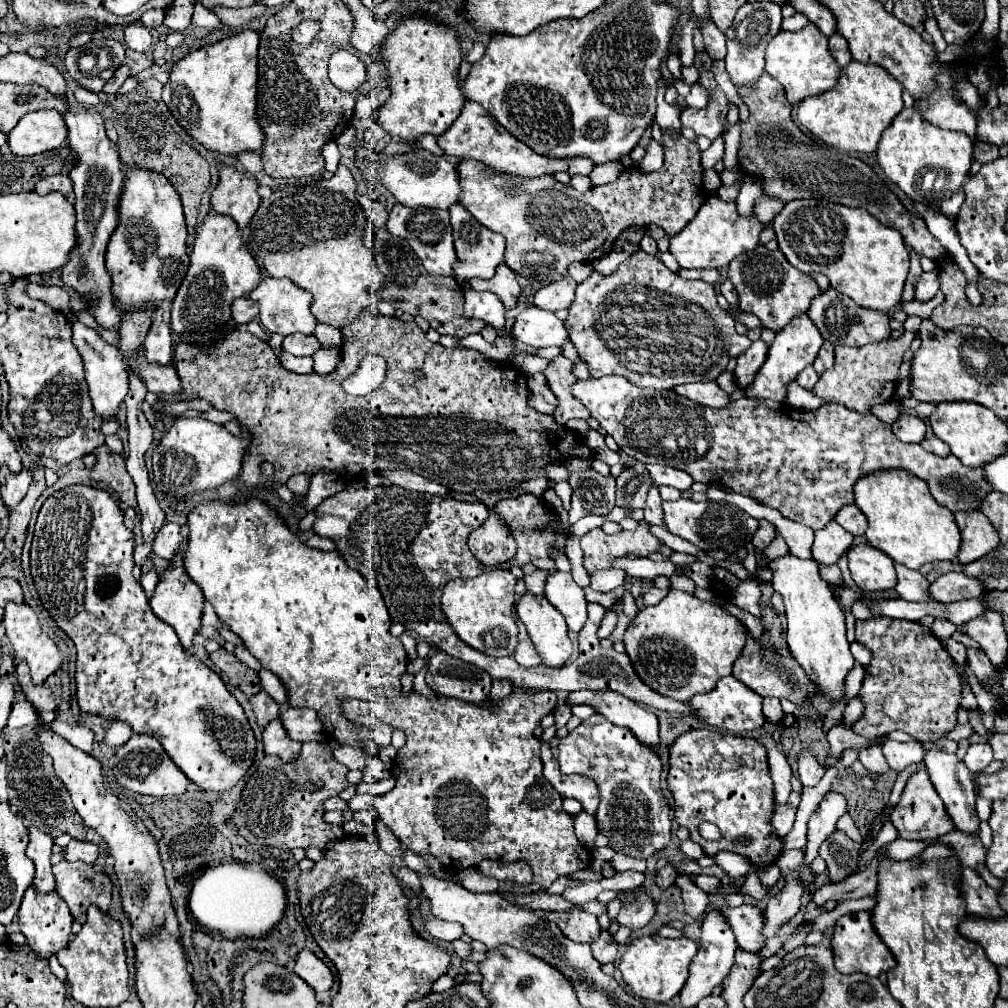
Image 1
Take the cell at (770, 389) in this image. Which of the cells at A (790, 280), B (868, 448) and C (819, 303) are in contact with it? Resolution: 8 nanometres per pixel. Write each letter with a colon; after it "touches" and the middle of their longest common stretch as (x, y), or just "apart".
A: touches (791, 319)
B: touches (765, 398)
C: touches (816, 326)

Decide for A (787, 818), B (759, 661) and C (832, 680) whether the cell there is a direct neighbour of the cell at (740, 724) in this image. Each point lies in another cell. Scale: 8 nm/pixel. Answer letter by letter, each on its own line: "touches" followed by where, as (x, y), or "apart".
A: apart
B: touches (747, 685)
C: apart

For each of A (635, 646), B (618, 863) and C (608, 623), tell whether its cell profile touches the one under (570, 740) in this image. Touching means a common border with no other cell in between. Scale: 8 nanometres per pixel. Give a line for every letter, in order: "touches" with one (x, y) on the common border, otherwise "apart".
A: apart
B: touches (630, 855)
C: apart

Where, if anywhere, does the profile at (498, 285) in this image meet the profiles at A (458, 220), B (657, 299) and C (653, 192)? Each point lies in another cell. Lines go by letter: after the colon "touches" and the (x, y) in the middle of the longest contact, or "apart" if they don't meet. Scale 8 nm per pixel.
A: touches (487, 278)
B: apart
C: touches (510, 268)

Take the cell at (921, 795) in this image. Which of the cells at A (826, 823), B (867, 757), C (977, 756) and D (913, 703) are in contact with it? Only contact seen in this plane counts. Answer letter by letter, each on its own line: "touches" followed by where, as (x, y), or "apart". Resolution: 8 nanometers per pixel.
A: apart
B: apart
C: apart
D: apart

